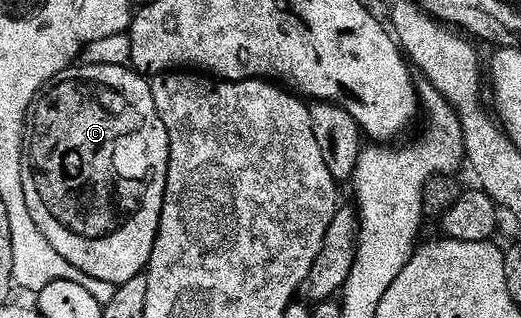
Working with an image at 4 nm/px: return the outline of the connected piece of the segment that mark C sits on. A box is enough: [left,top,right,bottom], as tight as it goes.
[21,65,171,288]

